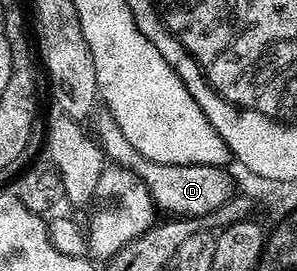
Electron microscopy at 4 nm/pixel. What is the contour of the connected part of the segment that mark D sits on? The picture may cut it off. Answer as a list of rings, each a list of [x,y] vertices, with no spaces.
[[[107,110],[93,111],[90,117],[91,123],[96,123],[95,139],[105,157],[113,165],[127,170],[148,187],[148,193],[152,195],[152,202],[161,213],[171,214],[176,218],[197,218],[196,216],[208,216],[211,212],[218,213],[234,195],[234,181],[223,167],[215,168],[209,164],[159,164],[150,162],[118,130],[118,126],[112,121],[112,115]]]

